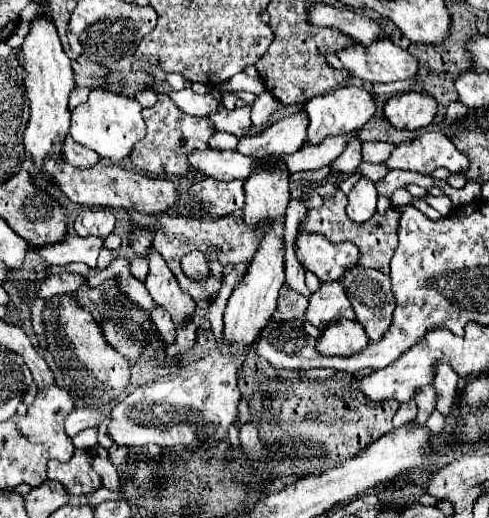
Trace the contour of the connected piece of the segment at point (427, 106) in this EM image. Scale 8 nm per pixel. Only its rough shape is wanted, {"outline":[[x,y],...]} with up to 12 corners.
{"outline":[[430,94],[392,96],[384,116],[398,130],[434,122],[438,104]]}

